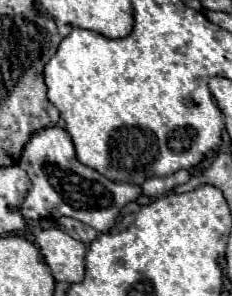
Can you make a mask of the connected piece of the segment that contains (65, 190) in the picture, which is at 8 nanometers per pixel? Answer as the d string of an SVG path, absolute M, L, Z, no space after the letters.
M59 126L37 130L25 144L23 154L19 158L19 166L27 172L33 184L27 198L21 204L23 218L31 220L41 218L57 220L61 216L69 216L89 224L97 232L107 232L115 224L119 210L141 196L139 186L107 180L97 170L83 166L75 156L75 148L69 134Z

